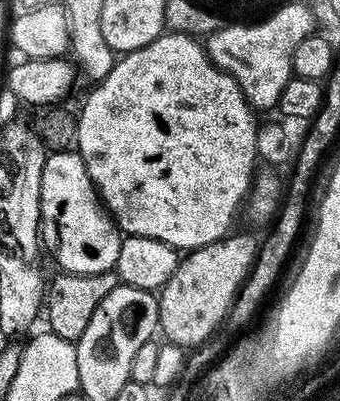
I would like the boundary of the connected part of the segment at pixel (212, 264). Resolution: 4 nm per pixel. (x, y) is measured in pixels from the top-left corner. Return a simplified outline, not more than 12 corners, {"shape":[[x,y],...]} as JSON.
{"shape":[[234,232],[178,262],[158,330],[192,349],[222,326],[258,236]]}

